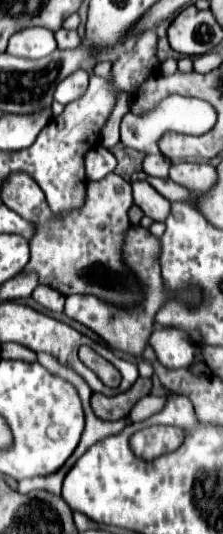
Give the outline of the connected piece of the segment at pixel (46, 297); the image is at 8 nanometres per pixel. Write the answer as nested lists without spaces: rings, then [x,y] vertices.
[[[39,285],[32,293],[32,298],[36,299],[40,305],[44,305],[50,311],[60,313],[64,309],[66,297],[60,292],[46,285]]]

